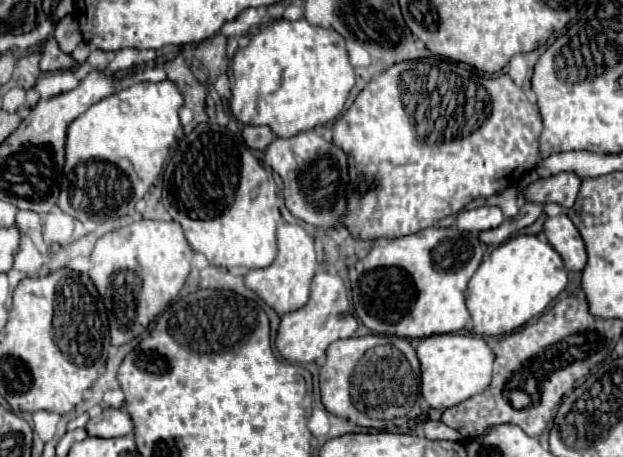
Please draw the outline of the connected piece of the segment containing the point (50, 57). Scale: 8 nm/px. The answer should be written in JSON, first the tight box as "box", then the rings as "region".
{"box":[39,35,75,73],"region":[[[53,35],[47,37],[45,47],[43,47],[43,63],[39,63],[39,69],[43,73],[51,73],[51,71],[63,71],[63,69],[73,69],[75,61],[71,55],[63,55],[63,51],[59,51],[57,41]]]}

